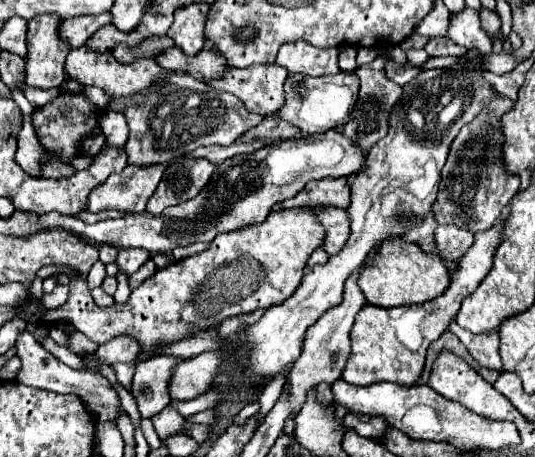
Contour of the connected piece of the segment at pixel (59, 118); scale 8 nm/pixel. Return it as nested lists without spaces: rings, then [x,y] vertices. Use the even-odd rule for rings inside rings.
[[[60,94],[56,100],[46,104],[44,108],[32,114],[32,124],[40,144],[54,156],[52,162],[44,164],[42,176],[44,178],[62,178],[64,174],[74,174],[76,170],[68,164],[70,158],[78,156],[80,140],[98,128],[96,108],[84,98],[84,94]]]

